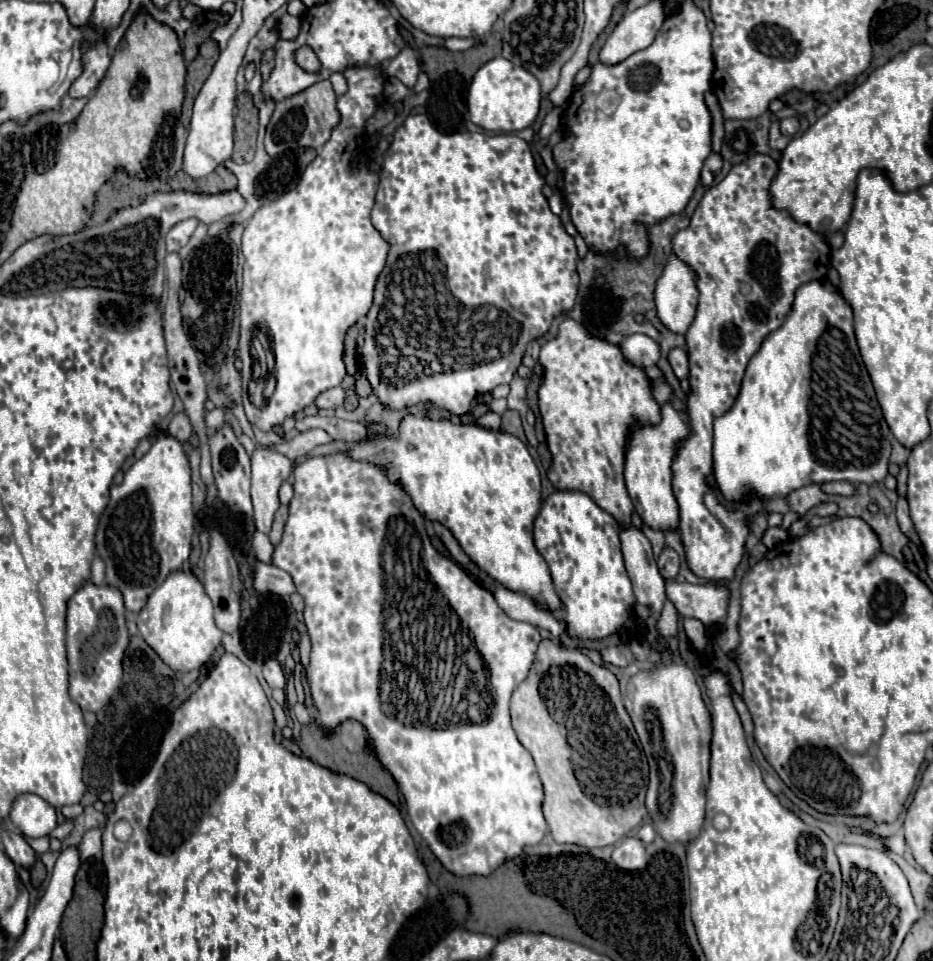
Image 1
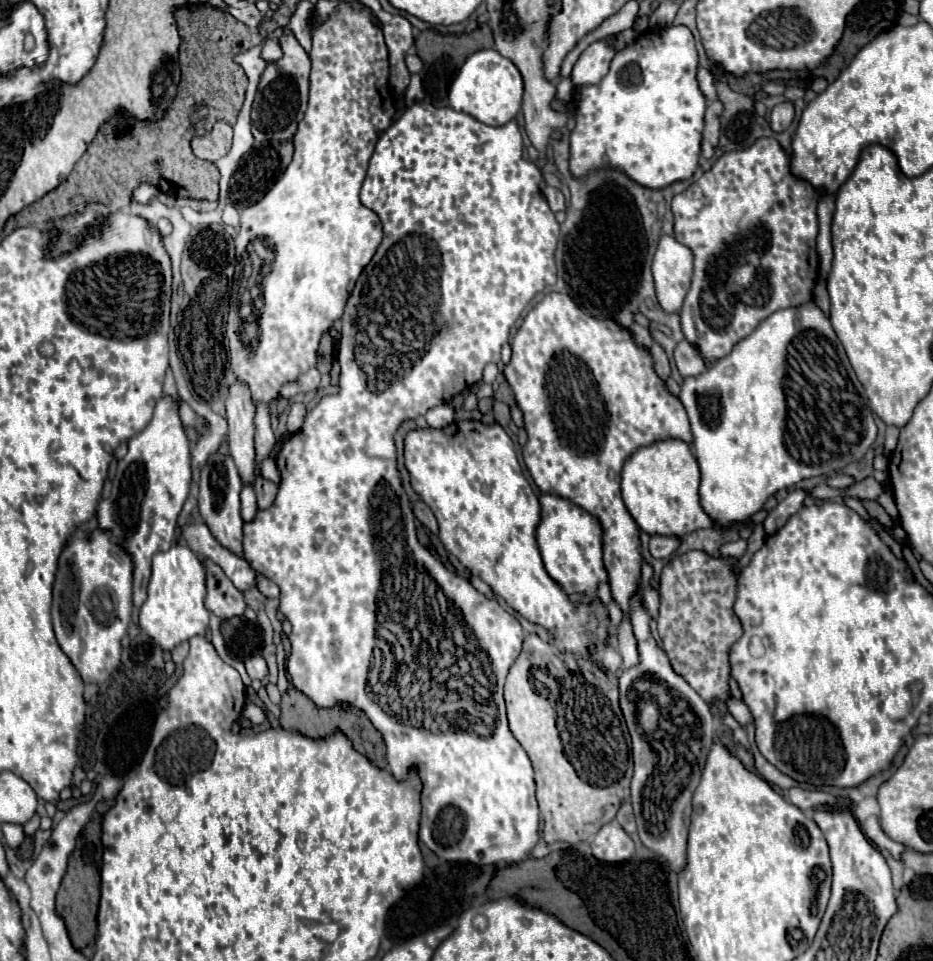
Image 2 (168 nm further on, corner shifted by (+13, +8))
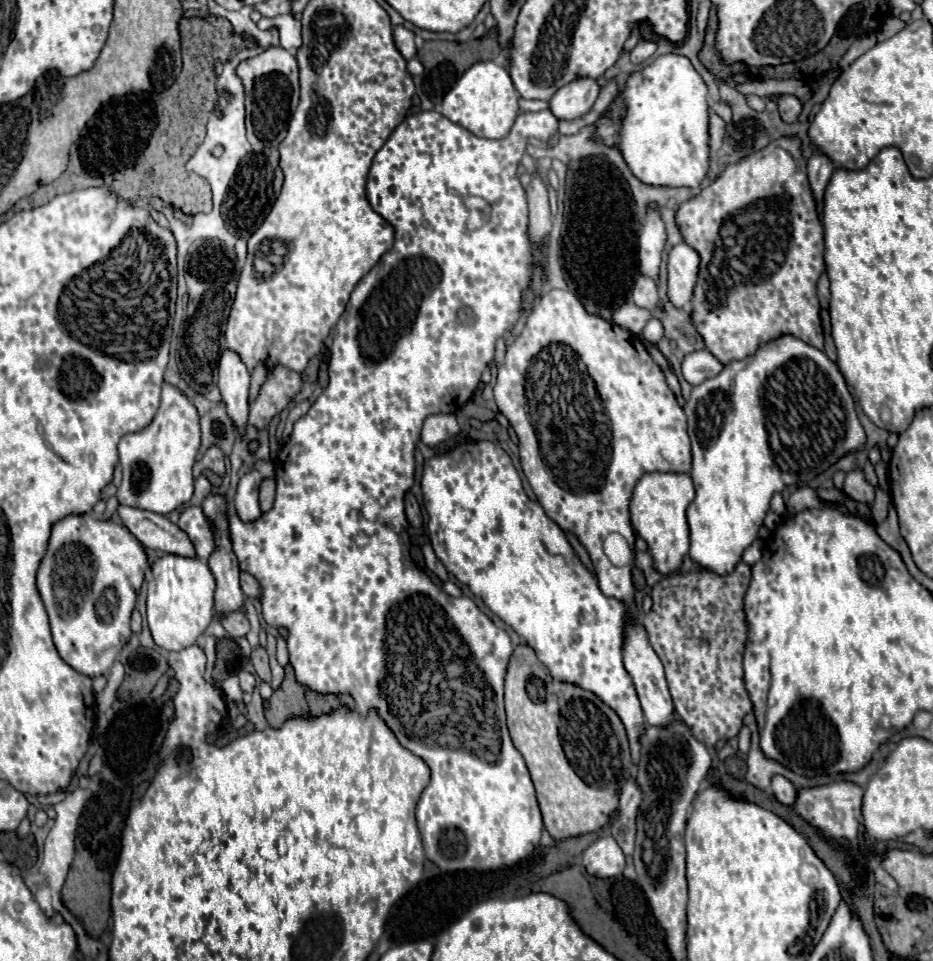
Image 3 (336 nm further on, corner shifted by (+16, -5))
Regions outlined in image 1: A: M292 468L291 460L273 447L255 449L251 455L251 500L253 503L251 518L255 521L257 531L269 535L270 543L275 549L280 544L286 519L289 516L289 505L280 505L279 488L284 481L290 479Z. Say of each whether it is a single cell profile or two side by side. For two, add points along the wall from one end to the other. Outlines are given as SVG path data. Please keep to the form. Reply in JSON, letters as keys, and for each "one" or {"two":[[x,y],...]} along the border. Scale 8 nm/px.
{"A":{"two":[[281,505],[275,511],[272,518],[269,534]]}}

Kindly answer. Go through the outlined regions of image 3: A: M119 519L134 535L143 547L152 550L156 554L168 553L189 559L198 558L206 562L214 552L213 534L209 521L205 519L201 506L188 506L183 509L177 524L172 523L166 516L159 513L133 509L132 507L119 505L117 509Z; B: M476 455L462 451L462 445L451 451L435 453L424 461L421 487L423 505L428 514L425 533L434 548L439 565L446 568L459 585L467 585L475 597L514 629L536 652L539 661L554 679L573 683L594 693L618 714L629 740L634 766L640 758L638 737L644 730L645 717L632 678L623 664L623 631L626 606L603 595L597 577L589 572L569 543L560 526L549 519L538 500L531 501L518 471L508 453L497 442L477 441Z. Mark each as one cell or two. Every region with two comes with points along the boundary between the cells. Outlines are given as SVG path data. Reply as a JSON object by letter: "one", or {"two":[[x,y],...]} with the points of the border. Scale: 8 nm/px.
{"A":{"two":[[177,523],[193,544],[197,557]]},"B":"one"}

